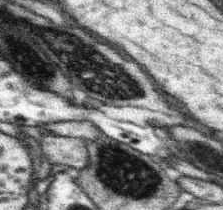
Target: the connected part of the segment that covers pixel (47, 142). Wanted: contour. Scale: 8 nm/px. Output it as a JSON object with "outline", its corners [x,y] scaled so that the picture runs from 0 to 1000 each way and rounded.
{"outline":[[[202,633],[179,662],[179,700],[197,748],[206,748],[229,786],[291,786],[309,795],[309,810],[341,824],[350,810],[368,810],[390,786],[390,667],[341,652],[283,652],[265,643],[238,643],[229,633]]]}

